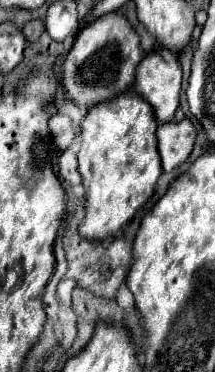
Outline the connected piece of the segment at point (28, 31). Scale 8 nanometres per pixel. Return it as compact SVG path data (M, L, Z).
M32 20L22 30L24 30L28 42L34 42L34 40L38 40L44 34L44 22L42 20Z

